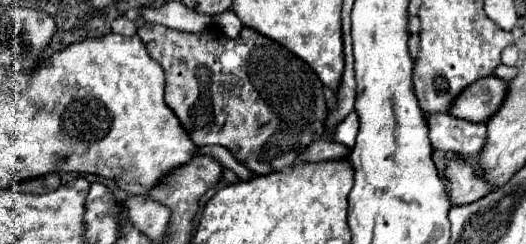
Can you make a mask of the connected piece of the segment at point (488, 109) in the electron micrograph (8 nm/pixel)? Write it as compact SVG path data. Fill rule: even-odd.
M494 75L484 77L472 83L472 87L464 91L464 95L460 95L456 105L452 105L450 115L476 123L486 123L502 107L506 95L508 95L508 81Z

